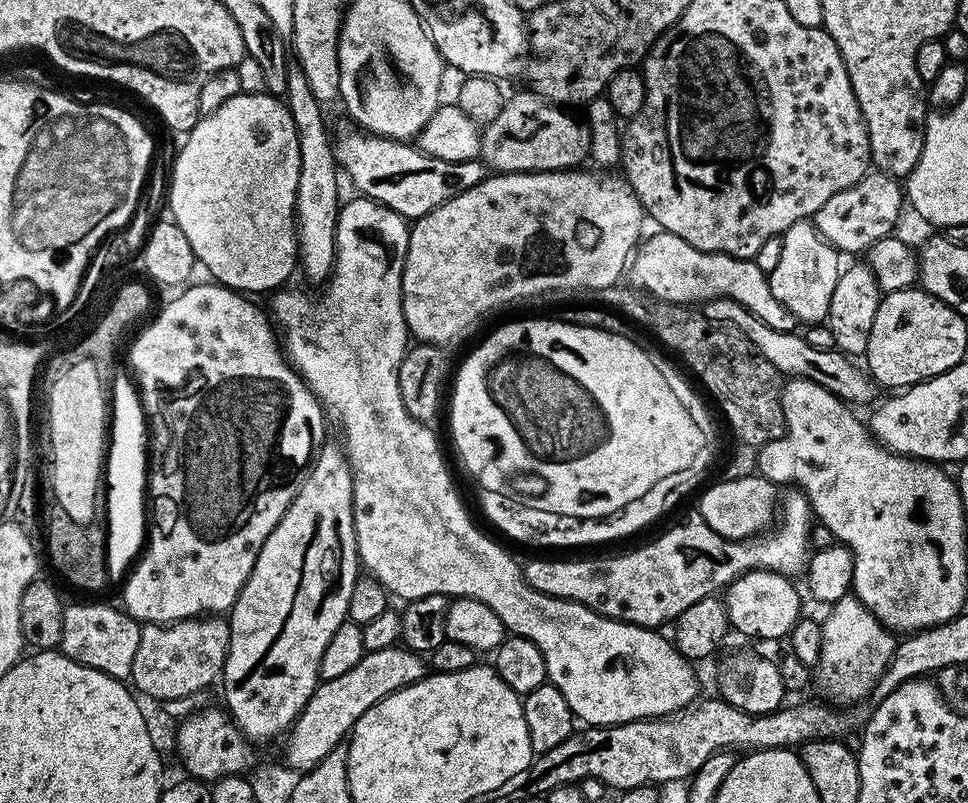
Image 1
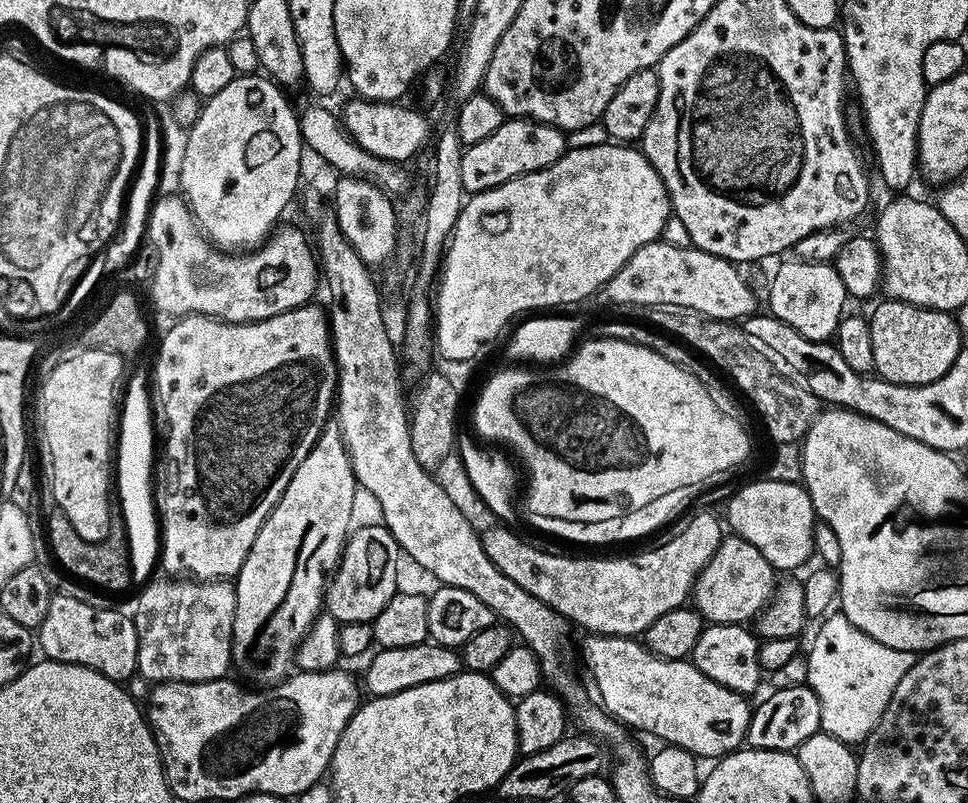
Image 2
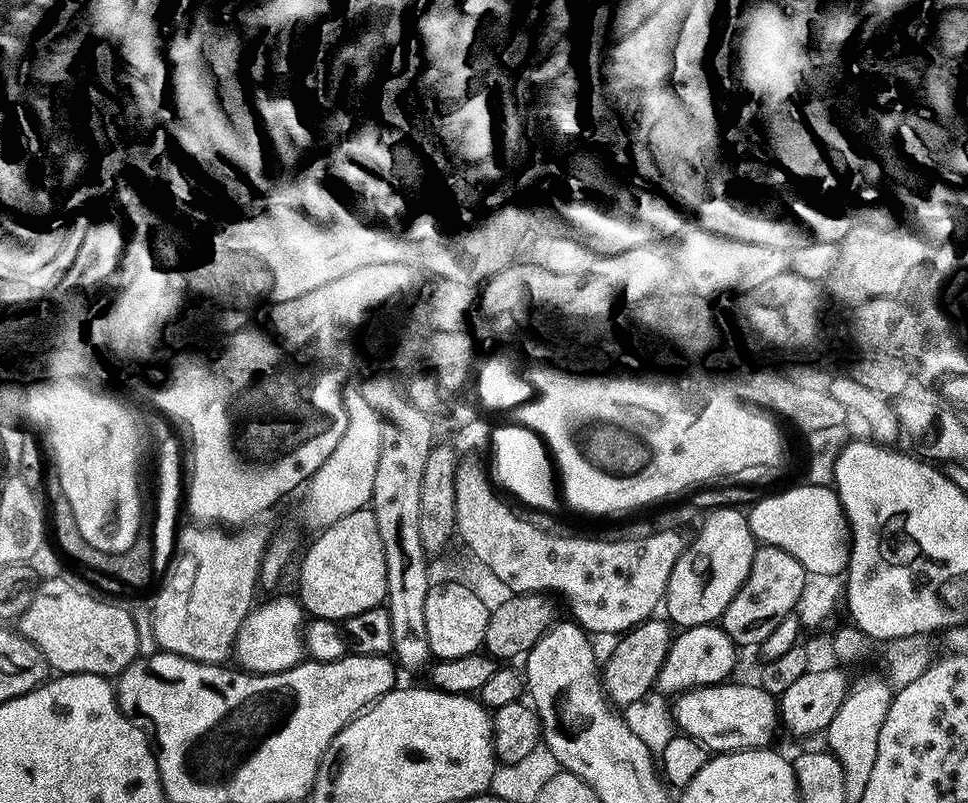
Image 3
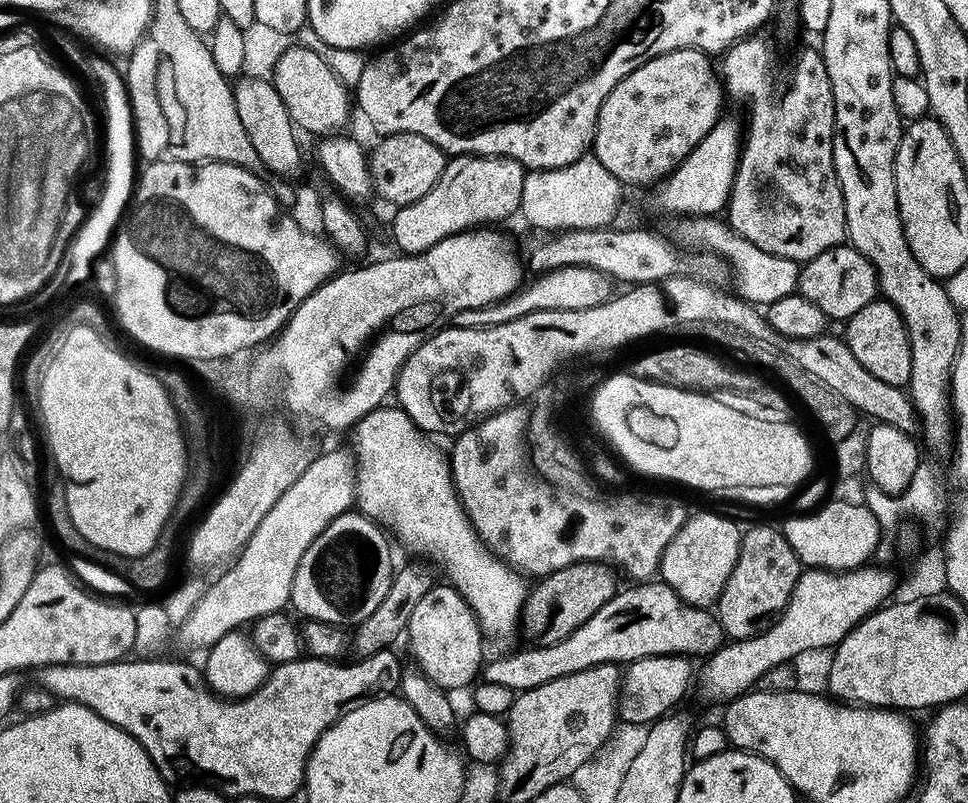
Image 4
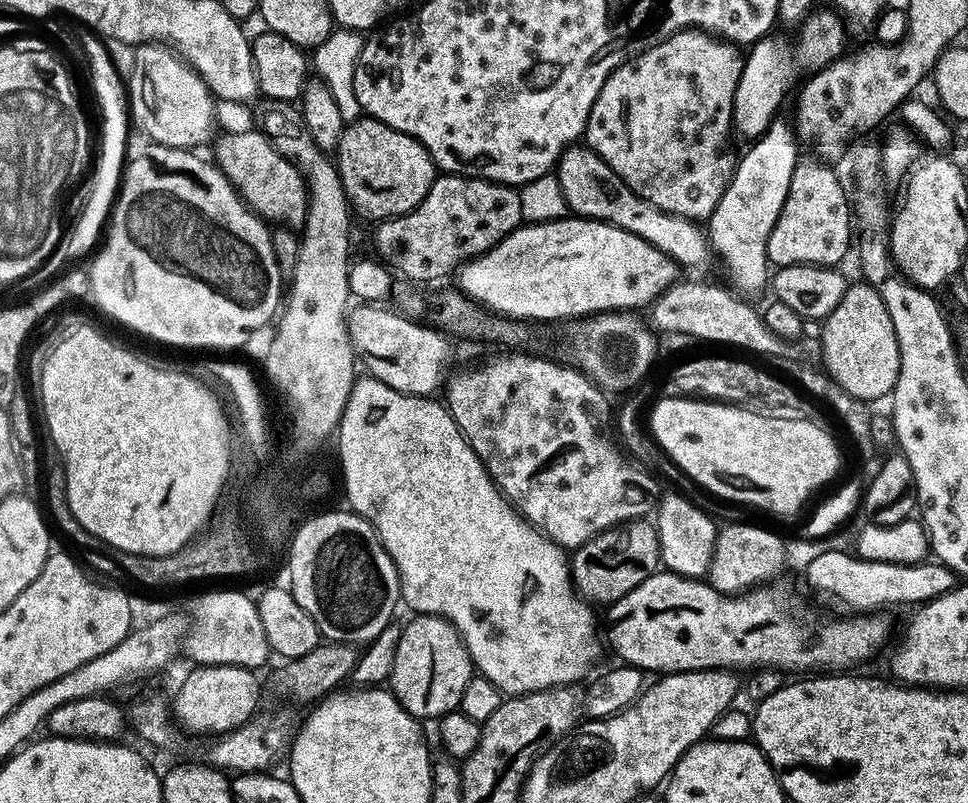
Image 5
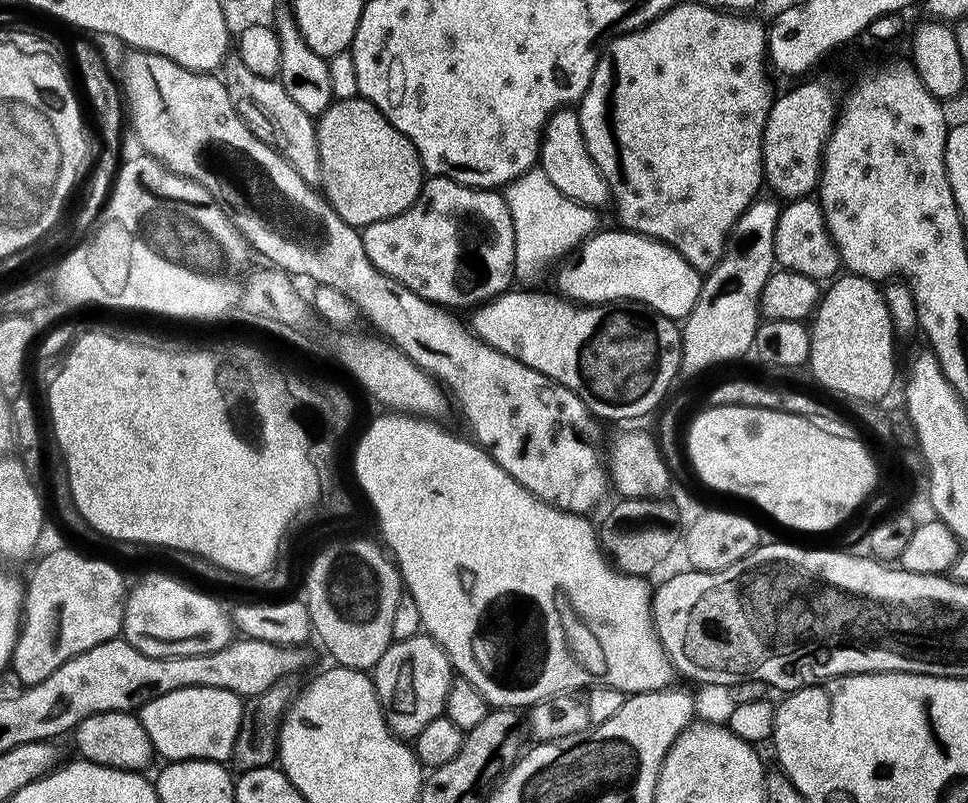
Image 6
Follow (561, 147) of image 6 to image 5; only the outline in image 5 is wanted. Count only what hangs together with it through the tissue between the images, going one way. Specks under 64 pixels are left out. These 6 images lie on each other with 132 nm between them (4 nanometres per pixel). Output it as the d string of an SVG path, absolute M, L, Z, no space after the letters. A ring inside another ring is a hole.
M587 146L567 148L560 156L560 163L554 169L554 175L560 184L561 192L567 207L575 215L589 220L605 220L607 224L618 226L630 234L638 234L650 246L662 250L677 265L685 264L688 268L696 268L704 264L710 257L710 241L707 231L697 221L687 216L675 216L654 202L646 202L602 159L599 154Z

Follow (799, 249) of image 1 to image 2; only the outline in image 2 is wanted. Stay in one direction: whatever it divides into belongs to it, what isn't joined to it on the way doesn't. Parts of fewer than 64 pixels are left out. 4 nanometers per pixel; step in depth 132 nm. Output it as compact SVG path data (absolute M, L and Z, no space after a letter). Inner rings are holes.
M789 258L772 276L772 285L768 288L768 304L771 315L786 322L798 334L807 340L828 342L835 337L842 317L845 315L844 300L849 299L848 292L842 286L835 267L831 263L815 264L805 260Z

